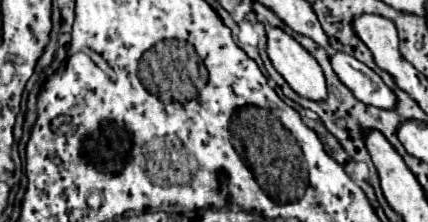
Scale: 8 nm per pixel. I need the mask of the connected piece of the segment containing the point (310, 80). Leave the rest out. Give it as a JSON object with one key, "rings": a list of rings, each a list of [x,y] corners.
{"rings":[[[270,28],[268,32],[268,56],[296,94],[314,102],[328,98],[324,72],[318,62],[280,28]]]}

